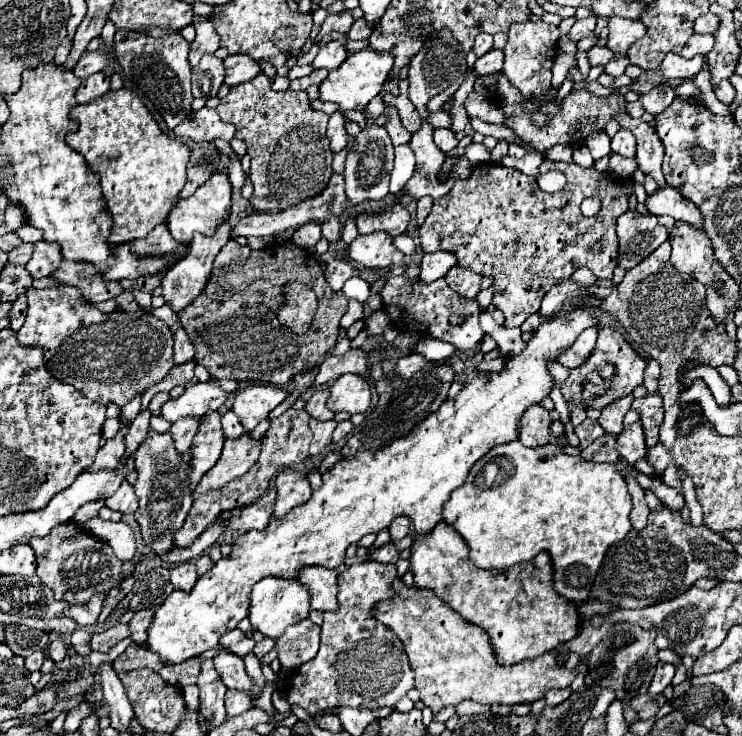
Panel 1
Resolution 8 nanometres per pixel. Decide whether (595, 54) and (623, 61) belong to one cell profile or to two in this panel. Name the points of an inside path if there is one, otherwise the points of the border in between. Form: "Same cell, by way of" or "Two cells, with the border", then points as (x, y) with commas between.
Two cells, with the border (604, 68), (605, 66), (607, 66), (607, 64), (609, 64), (609, 60), (611, 60), (611, 58), (613, 58), (615, 54)

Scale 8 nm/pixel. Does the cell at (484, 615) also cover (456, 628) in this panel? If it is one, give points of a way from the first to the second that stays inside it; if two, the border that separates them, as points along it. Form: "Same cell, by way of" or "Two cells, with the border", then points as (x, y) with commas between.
Two cells, with the border (445, 603), (460, 615), (465, 622), (483, 629), (484, 633), (487, 633), (488, 641), (491, 643)

